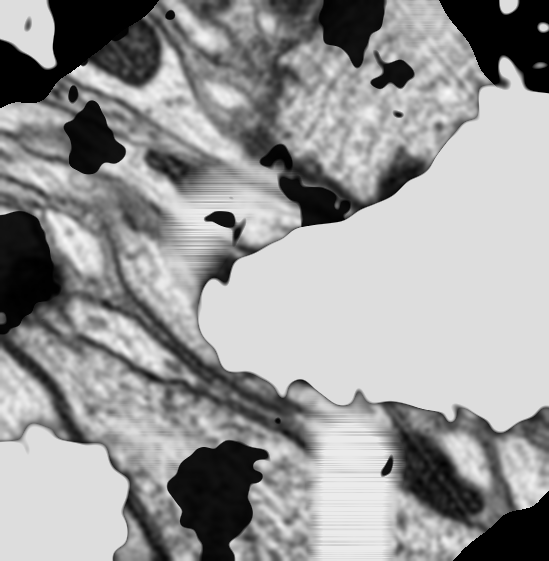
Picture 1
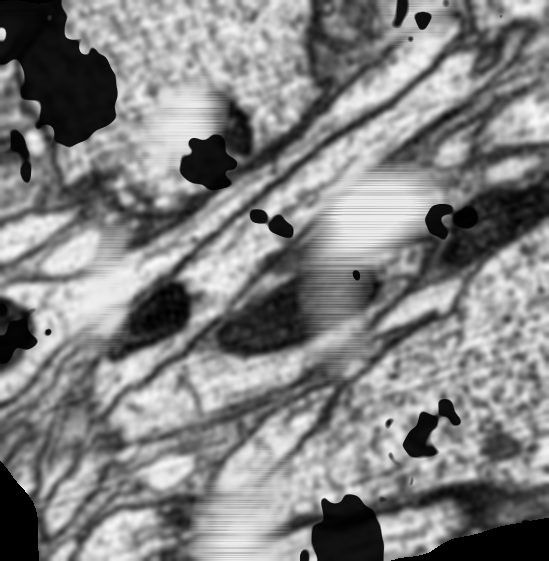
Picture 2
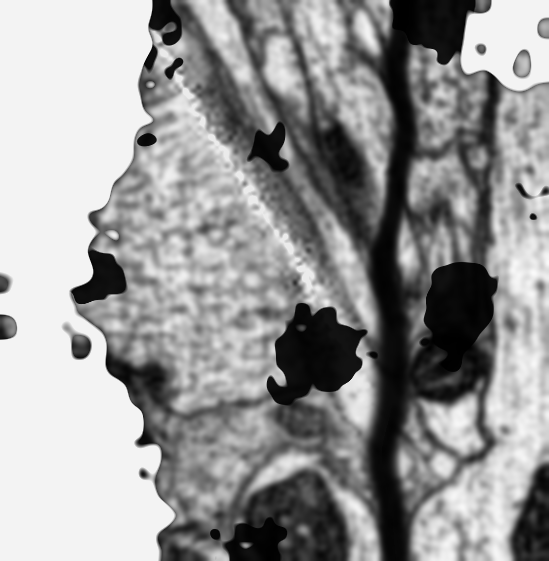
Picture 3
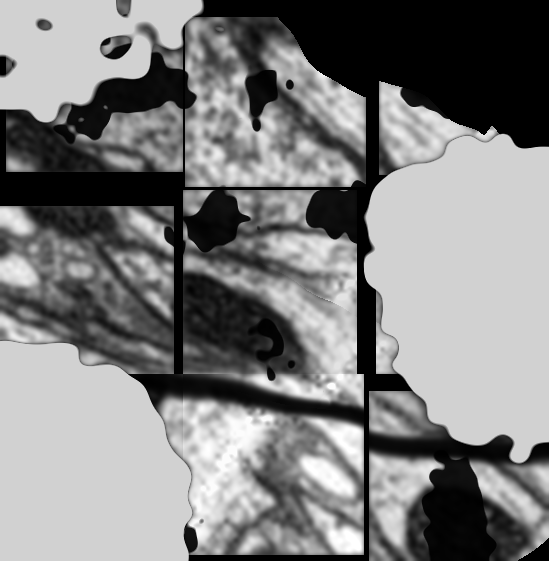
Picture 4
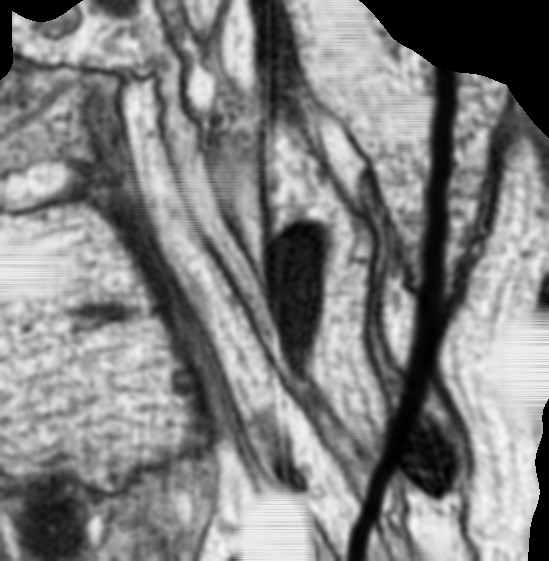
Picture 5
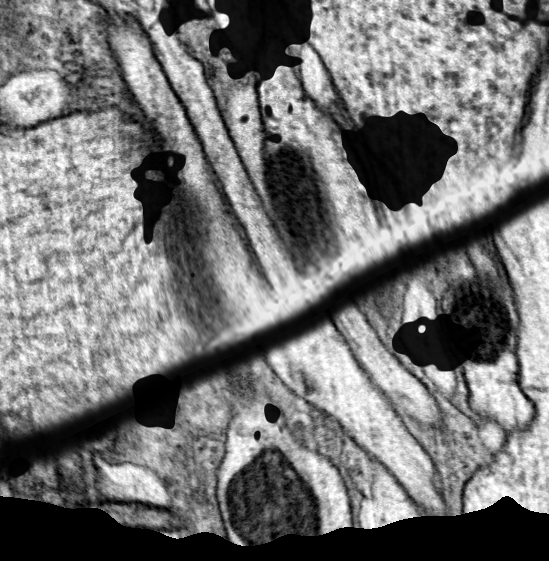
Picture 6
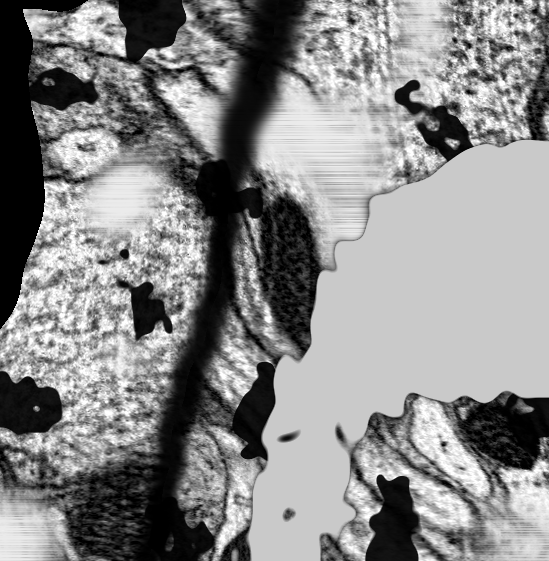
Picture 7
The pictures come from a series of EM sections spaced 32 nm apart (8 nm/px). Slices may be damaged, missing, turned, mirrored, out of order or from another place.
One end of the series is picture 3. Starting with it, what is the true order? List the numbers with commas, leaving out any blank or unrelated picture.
3, 6, 7, 5, 1, 4, 2

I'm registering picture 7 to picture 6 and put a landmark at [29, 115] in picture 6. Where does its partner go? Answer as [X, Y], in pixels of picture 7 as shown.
[93, 165]

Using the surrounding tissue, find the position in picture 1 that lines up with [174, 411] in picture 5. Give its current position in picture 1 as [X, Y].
[294, 144]

